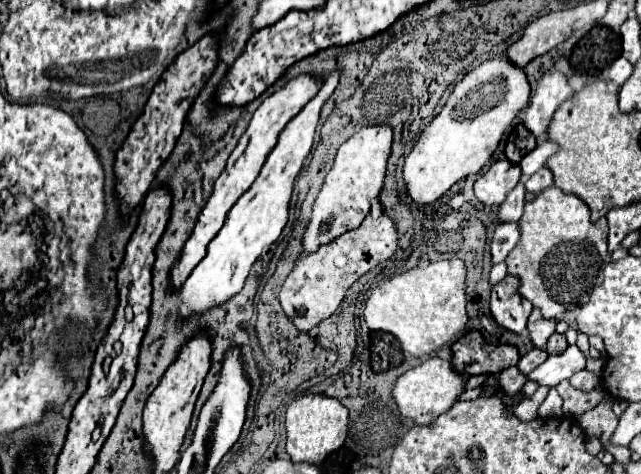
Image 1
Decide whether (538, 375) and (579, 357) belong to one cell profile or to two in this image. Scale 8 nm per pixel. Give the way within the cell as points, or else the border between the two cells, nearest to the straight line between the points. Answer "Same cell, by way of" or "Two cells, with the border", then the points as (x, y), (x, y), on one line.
Same cell, by way of (558, 361)

